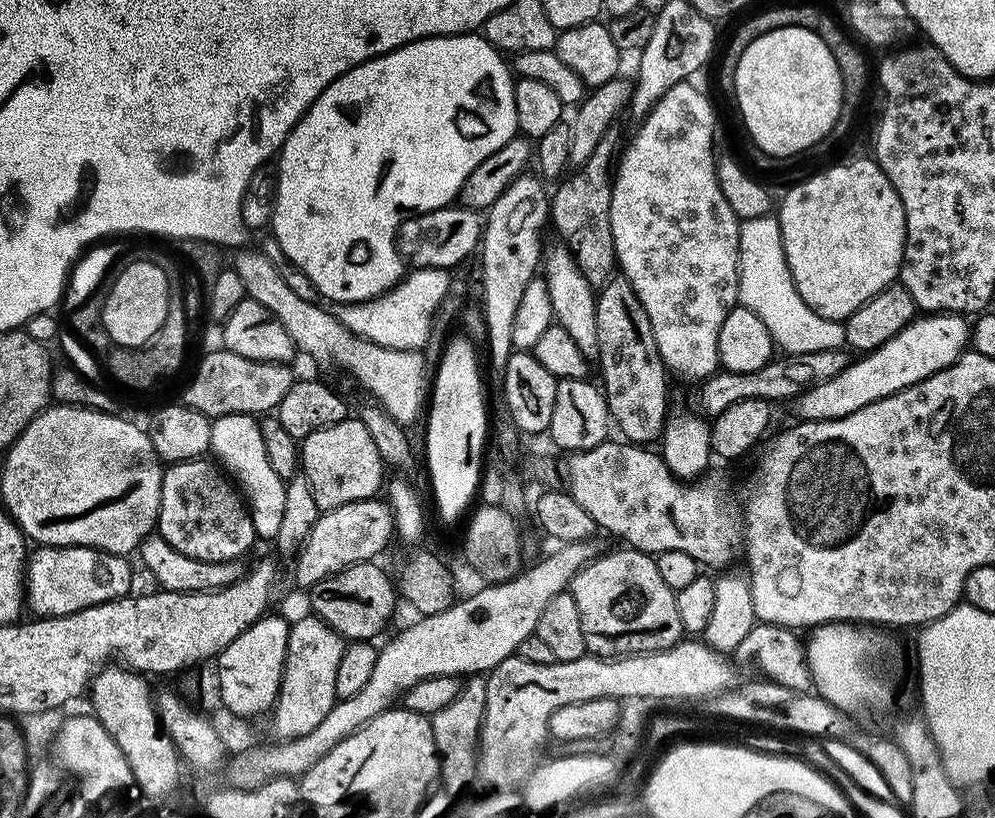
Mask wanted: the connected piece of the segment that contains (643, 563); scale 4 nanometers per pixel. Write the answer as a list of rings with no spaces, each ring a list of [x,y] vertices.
[[[629,546],[620,547],[617,552],[605,551],[591,560],[570,585],[574,602],[578,602],[578,618],[582,618],[588,652],[601,652],[605,657],[615,658],[657,652],[679,644],[685,630],[682,622],[678,622],[675,590],[666,586],[649,553],[637,552]]]

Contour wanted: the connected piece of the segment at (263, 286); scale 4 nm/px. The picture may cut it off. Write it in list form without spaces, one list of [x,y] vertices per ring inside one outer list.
[[[240,250],[230,264],[231,271],[242,278],[242,286],[247,299],[257,300],[259,304],[275,316],[282,326],[286,326],[286,334],[296,343],[297,349],[316,348],[316,356],[320,360],[329,360],[337,364],[344,372],[349,372],[366,391],[371,399],[392,415],[400,425],[410,426],[416,419],[421,419],[426,408],[426,399],[430,394],[430,372],[426,367],[424,353],[411,348],[387,348],[378,346],[342,326],[338,318],[328,309],[320,308],[319,303],[311,304],[298,298],[286,282],[282,282],[282,274],[274,270],[274,262],[266,258],[259,250],[244,252]]]

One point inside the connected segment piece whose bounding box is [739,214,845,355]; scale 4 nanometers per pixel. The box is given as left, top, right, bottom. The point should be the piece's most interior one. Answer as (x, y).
(767, 288)

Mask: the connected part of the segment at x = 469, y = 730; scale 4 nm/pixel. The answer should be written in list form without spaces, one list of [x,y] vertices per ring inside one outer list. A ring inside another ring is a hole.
[[[483,675],[467,677],[461,683],[458,694],[451,699],[442,710],[431,716],[434,730],[434,746],[440,758],[439,783],[449,797],[460,796],[468,787],[476,784],[476,761],[474,753],[478,747],[480,727],[484,724],[484,711],[486,710],[487,679]]]

